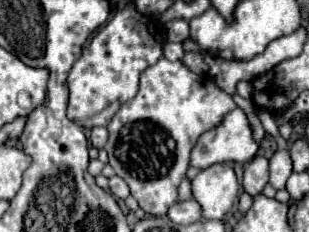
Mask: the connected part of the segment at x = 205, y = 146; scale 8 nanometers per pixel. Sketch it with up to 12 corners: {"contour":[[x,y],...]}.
{"contour":[[242,109],[206,131],[190,165],[250,161],[258,151]]}

